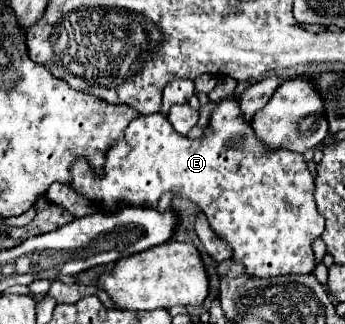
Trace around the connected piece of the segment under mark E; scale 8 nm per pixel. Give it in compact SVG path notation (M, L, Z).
M235 96L221 100L213 108L205 134L195 140L177 134L173 126L169 126L169 120L161 114L139 114L127 126L125 138L115 142L105 152L103 174L97 174L83 158L73 162L71 188L83 198L95 202L103 212L115 212L125 206L155 208L165 192L185 196L207 214L215 234L219 234L233 248L233 260L243 264L247 274L255 278L311 274L317 268L311 244L321 236L325 220L315 208L315 182L303 160L303 154L293 154L289 150L265 154L265 146L255 138L253 128L243 122Z

